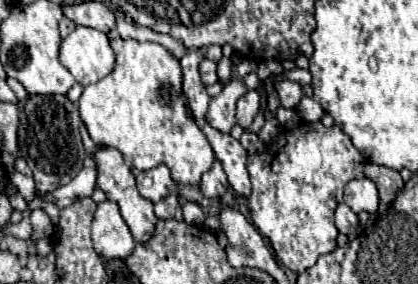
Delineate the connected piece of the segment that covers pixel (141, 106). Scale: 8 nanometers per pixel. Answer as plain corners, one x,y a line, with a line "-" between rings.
115,38
111,40
111,48
117,56
115,70
101,78
95,84
85,86
81,98
79,98
79,112
81,120
87,126
87,132
97,148
117,148
125,162
129,164
129,158
133,160
133,168
137,170
149,170
159,164
167,164
171,168
171,176
177,184
199,188
201,176
211,170
211,164
215,162
215,154
207,138
203,136
201,128
195,124
195,120
189,114
181,84
183,74
179,60
173,58
161,44
153,42
137,42
137,40
123,40

